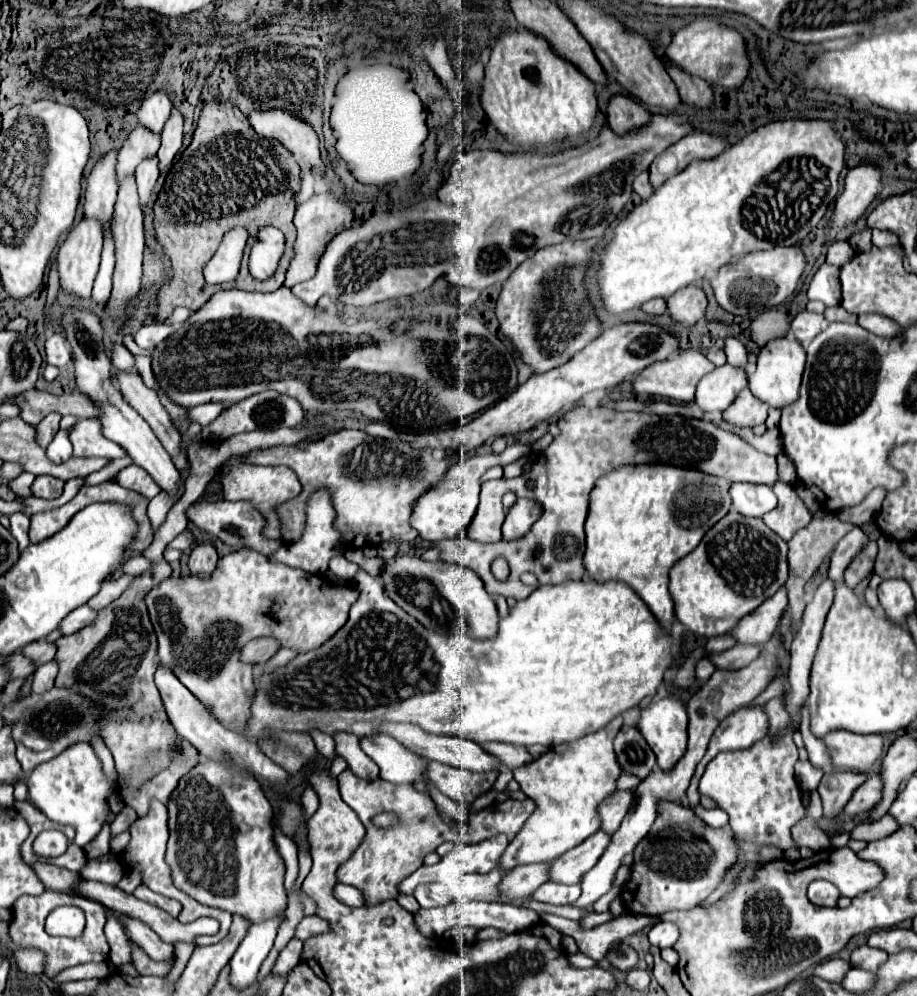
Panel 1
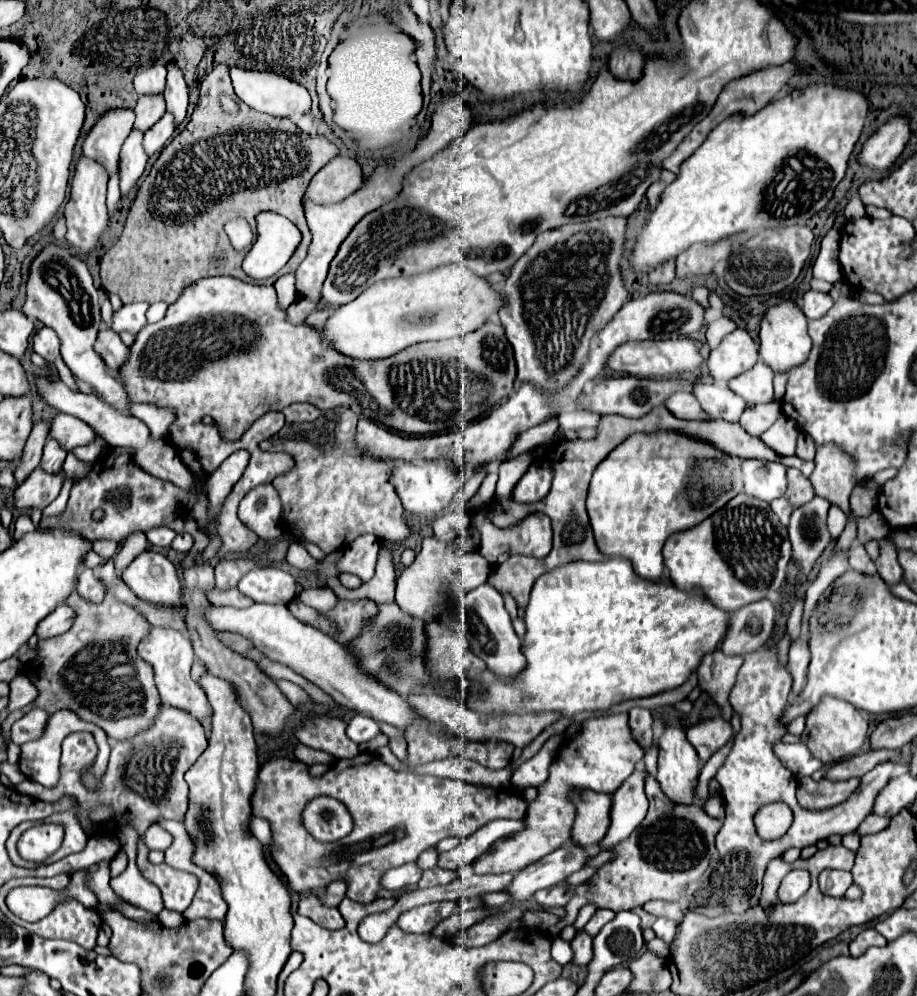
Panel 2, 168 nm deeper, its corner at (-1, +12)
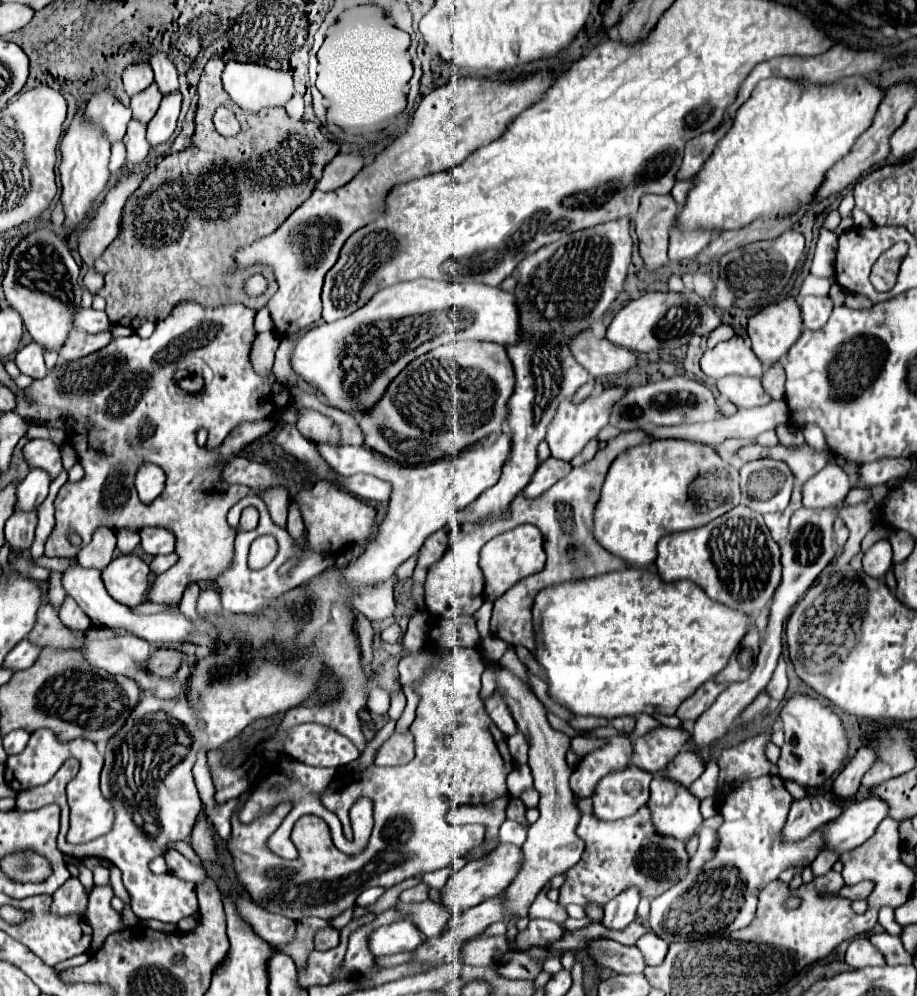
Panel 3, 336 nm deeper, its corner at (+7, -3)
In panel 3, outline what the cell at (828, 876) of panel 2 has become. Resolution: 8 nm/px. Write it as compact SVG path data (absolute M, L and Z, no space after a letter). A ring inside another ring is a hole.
M863 881L863 883L857 883L857 885L853 885L853 887L849 887L849 885L845 885L845 887L841 887L839 889L839 893L835 893L837 897L845 897L845 899L865 899L867 895L869 895L869 891L871 891L871 887L869 887L869 883L867 881Z

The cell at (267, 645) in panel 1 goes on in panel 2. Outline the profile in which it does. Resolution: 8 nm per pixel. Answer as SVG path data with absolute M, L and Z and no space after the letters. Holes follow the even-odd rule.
M219 632L217 638L219 638L221 642L225 642L227 648L231 648L231 650L235 650L235 652L239 652L239 654L247 652L249 648L253 648L247 638L243 638L243 636L239 636L239 634L233 634L233 632Z

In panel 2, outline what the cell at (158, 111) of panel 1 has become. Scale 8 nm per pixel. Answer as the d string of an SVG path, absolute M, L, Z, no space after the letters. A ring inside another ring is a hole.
M153 63L149 67L139 68L133 84L137 94L161 94L165 90L165 66Z

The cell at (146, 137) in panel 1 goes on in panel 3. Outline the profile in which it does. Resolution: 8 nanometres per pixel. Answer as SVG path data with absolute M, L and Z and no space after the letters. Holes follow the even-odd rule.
M153 83L153 87L147 87L145 91L141 91L141 95L135 95L131 99L131 111L133 111L133 119L141 121L143 125L147 125L157 109L159 109L159 103L161 103L161 93L157 91L157 85Z

